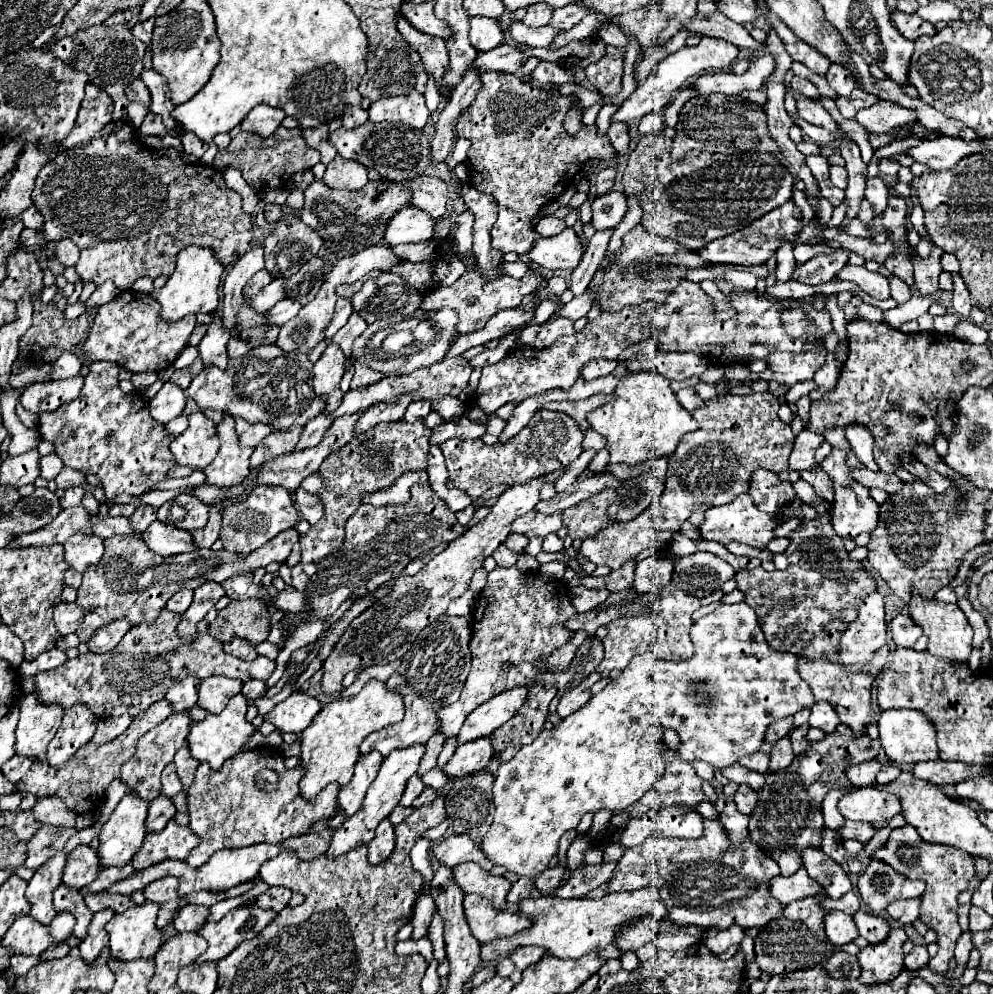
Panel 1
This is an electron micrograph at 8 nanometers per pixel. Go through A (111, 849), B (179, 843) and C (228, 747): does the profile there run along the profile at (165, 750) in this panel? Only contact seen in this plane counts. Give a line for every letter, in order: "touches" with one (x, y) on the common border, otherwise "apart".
A: touches (141, 797)
B: apart
C: touches (188, 732)

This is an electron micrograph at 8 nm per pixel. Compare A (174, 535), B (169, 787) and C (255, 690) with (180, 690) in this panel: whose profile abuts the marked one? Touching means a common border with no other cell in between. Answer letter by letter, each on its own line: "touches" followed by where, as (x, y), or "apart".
A: apart
B: apart
C: apart

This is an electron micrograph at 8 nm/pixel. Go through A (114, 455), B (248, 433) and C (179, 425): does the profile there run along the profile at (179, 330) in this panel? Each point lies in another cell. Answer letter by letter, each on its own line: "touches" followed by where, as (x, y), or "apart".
A: touches (108, 360)
B: apart
C: apart

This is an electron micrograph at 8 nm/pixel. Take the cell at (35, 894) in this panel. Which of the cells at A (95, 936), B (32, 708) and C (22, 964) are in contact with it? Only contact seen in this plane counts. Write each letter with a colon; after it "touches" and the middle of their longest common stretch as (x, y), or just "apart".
A: apart
B: apart
C: apart

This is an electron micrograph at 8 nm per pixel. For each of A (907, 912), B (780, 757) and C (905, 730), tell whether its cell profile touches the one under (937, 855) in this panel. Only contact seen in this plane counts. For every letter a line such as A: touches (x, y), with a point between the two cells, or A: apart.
A: touches (919, 907)
B: apart
C: apart

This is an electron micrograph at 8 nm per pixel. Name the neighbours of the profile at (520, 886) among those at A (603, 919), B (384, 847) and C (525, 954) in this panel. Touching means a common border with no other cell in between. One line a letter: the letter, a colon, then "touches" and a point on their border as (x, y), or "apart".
A: touches (528, 898)
B: apart
C: apart

